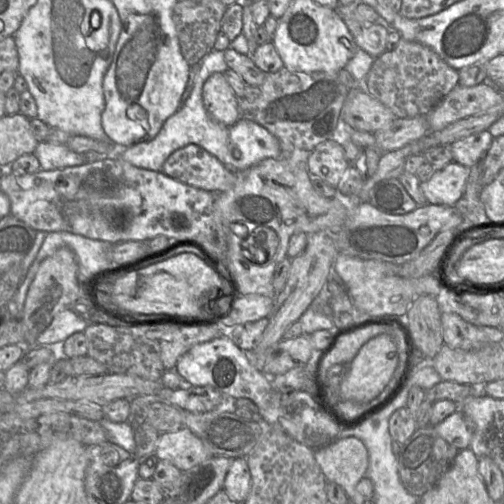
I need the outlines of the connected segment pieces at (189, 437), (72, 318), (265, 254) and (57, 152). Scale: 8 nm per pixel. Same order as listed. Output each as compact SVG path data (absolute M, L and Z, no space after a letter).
M187 427L161 433L155 455L159 460L166 460L181 471L189 470L215 457L212 456L205 443Z
M71 309L59 312L51 321L49 326L40 333L36 340L37 345L53 346L62 343L76 332L84 332L90 323L76 314Z
M257 227L240 242L240 248L246 259L264 265L274 257L278 244L279 237L273 229Z
M39 142L33 154L45 171L85 164L82 154L72 151L66 144Z

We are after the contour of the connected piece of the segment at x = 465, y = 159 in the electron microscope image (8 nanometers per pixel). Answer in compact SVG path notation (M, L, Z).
M488 130L462 138L450 146L453 161L466 167L483 161L494 137Z

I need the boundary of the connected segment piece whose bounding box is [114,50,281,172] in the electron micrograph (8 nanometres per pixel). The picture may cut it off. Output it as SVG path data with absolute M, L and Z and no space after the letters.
M211 50L202 59L202 65L189 97L183 106L165 121L159 133L151 140L138 142L122 149L120 154L114 157L120 157L135 167L157 172L161 172L164 162L173 152L189 144L204 148L232 171L243 171L267 158L279 158L280 142L263 126L242 118L233 125L224 125L214 120L205 109L202 99L203 84L212 74L224 73L226 70L228 66L224 51Z

